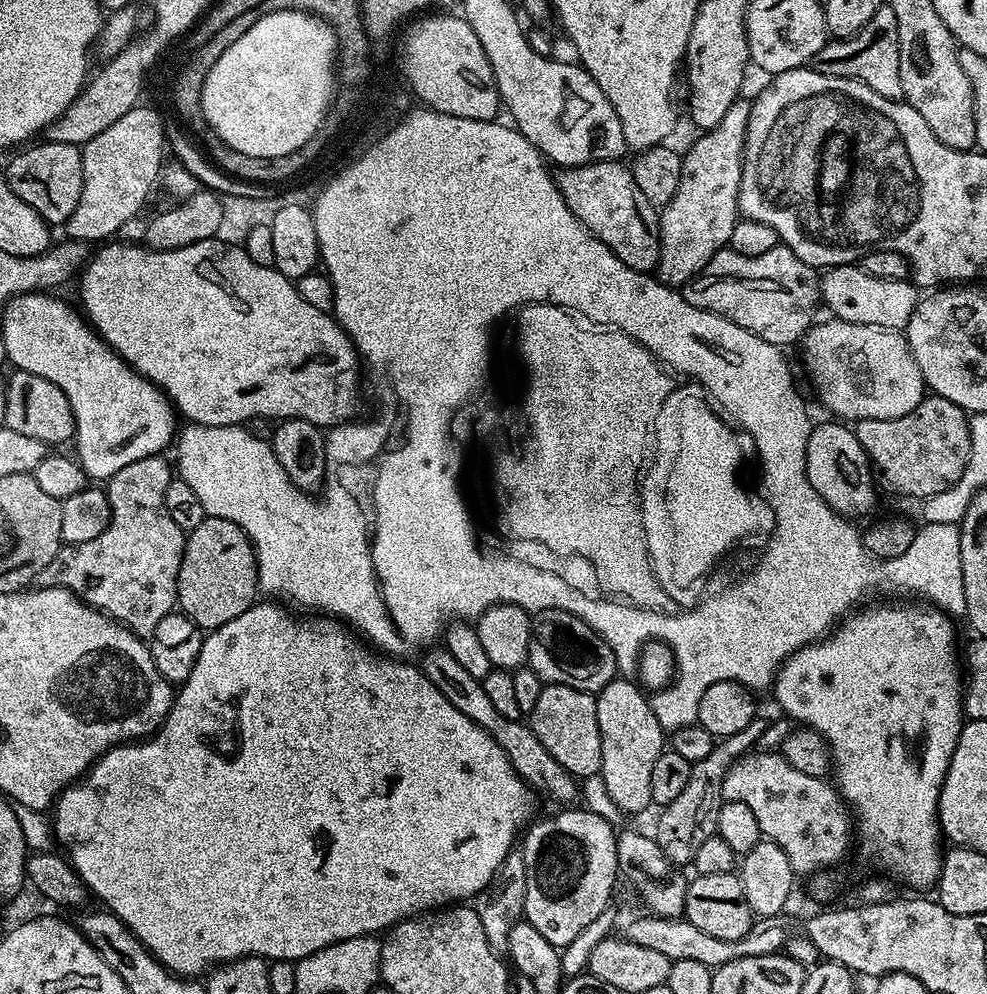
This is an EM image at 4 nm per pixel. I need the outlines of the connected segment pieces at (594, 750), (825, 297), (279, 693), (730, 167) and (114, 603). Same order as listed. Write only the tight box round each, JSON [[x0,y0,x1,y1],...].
[[530,684,602,778],[820,263,918,330],[50,602,533,978],[658,98,751,286],[38,455,186,638]]

